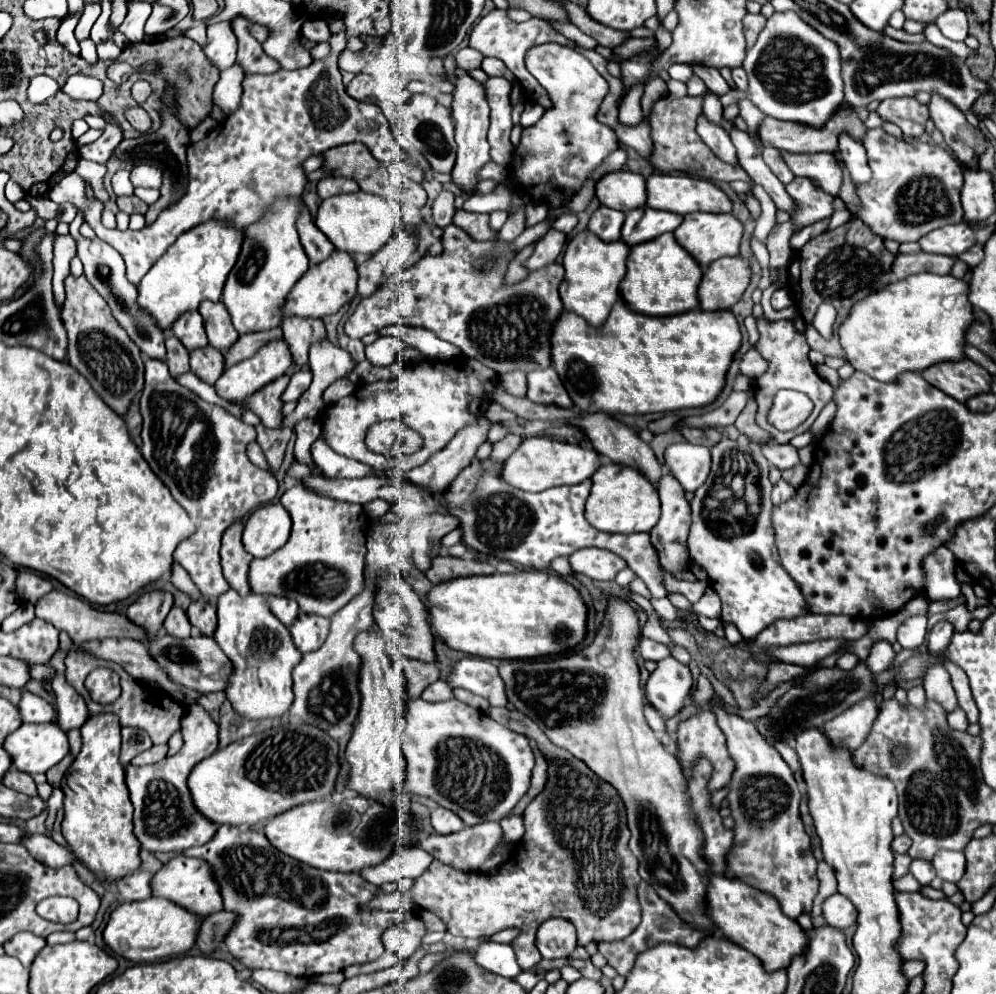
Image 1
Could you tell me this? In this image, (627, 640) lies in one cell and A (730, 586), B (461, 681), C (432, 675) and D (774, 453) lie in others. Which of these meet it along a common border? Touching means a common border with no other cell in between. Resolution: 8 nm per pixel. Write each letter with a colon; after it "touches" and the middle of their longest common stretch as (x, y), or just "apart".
A: apart
B: touches (503, 683)
C: apart
D: apart

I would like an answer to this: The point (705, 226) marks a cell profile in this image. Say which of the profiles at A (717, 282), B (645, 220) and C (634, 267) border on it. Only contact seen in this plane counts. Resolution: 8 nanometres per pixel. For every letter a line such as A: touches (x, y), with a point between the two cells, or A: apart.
A: touches (719, 258)
B: touches (678, 225)
C: touches (686, 251)

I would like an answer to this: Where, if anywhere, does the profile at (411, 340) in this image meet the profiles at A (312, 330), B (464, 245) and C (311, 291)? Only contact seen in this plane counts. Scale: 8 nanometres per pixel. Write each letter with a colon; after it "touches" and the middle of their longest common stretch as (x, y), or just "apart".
A: apart
B: touches (425, 329)
C: apart

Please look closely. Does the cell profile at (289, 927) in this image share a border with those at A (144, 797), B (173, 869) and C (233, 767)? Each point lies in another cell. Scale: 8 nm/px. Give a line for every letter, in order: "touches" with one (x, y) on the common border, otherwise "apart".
A: touches (200, 845)
B: touches (211, 875)
C: touches (228, 824)

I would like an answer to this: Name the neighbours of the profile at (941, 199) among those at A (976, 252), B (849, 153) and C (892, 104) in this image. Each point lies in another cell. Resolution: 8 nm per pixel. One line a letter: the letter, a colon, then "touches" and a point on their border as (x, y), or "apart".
A: apart
B: touches (867, 163)
C: touches (914, 137)

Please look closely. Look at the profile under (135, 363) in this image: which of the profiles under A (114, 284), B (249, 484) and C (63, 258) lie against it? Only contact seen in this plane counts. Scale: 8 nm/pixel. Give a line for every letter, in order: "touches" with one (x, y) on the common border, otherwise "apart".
A: touches (113, 315)
B: touches (144, 375)
C: touches (64, 289)

